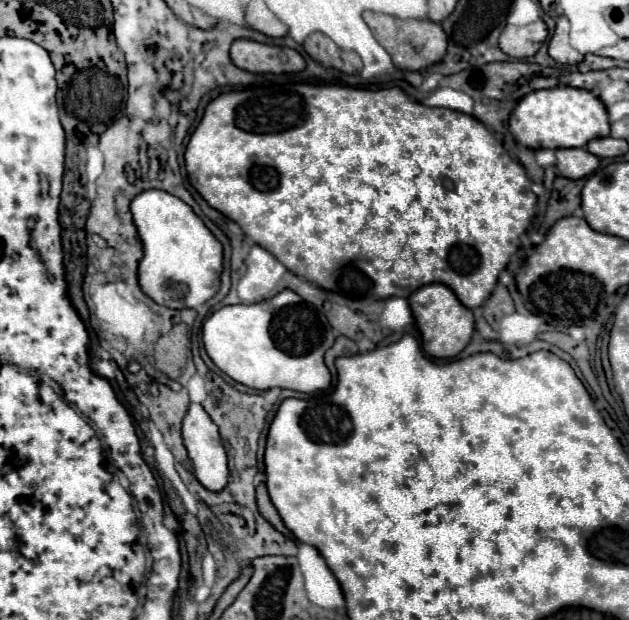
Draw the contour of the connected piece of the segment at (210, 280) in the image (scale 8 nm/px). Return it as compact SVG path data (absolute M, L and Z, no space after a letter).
M158 189L136 195L130 211L144 243L144 259L138 267L142 291L170 309L196 309L208 301L220 287L222 245L202 219L182 199Z

